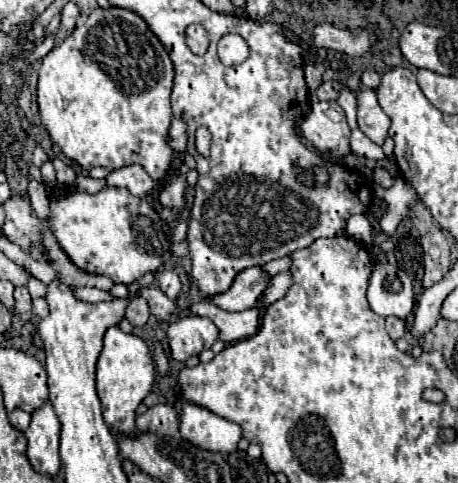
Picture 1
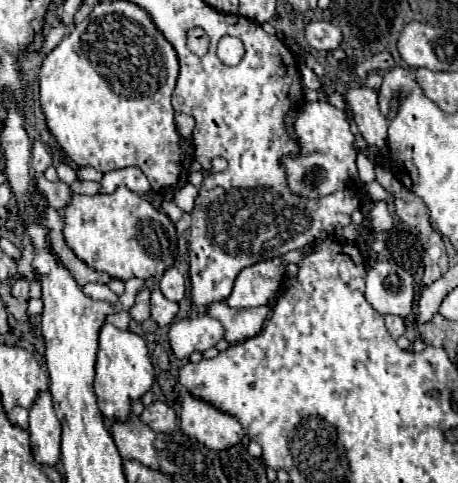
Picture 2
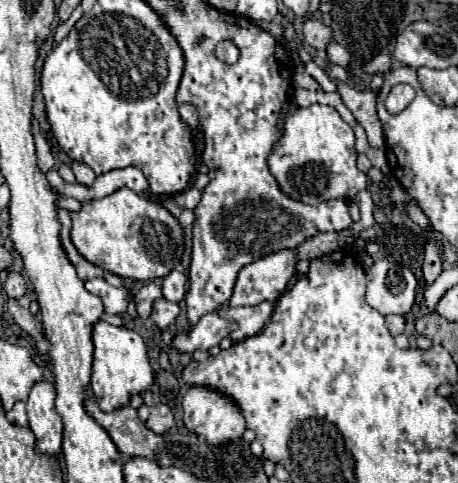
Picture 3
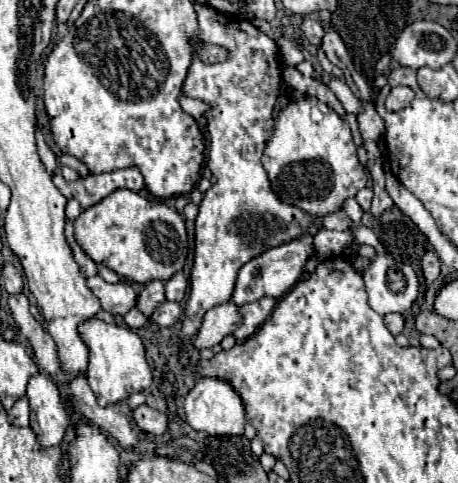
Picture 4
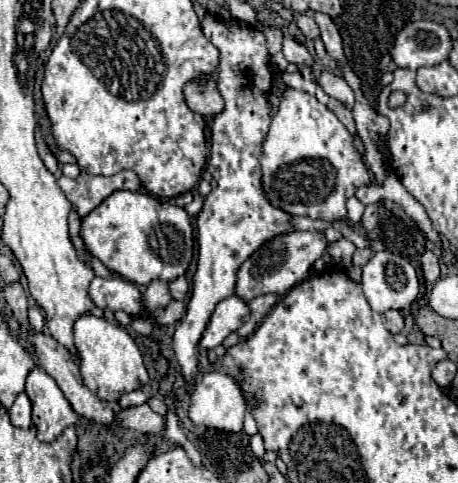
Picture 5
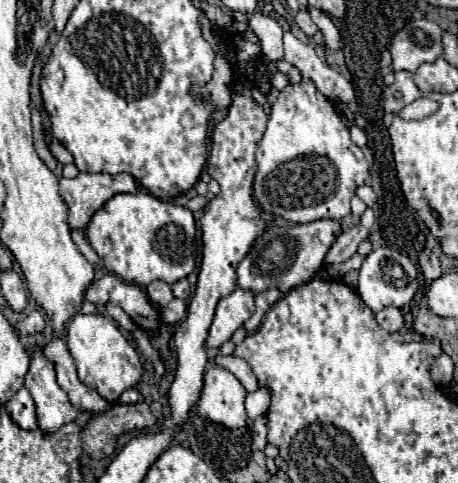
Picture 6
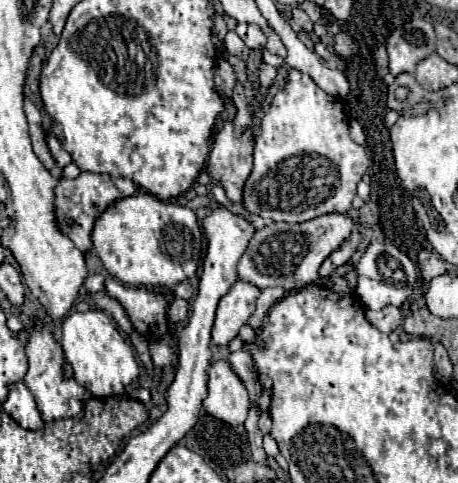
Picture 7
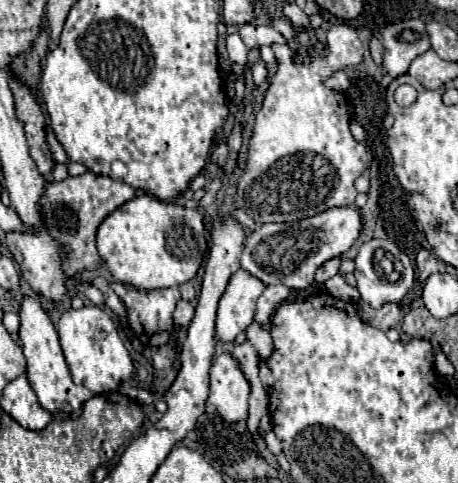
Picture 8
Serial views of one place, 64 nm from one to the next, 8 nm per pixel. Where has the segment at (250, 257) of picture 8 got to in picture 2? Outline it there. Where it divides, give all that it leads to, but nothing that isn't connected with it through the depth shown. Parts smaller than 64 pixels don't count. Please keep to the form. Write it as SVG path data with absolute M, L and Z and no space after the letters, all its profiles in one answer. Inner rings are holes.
M280 258L244 268L236 278L230 296L224 302L236 310L268 304L278 296L276 292L280 290L284 270L286 266Z

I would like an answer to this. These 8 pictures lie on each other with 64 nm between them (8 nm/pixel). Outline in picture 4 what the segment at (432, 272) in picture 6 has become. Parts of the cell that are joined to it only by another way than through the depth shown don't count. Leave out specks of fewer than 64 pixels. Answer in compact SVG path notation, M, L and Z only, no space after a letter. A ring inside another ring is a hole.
M428 250L422 256L422 272L427 284L431 284L440 278L440 258L434 250Z

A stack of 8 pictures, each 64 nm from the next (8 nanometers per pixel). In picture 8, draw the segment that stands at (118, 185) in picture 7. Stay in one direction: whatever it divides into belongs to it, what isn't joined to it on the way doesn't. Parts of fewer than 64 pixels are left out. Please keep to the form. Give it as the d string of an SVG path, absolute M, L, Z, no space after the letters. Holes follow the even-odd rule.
M84 172L76 178L66 178L62 182L52 182L46 188L46 194L40 200L42 206L42 220L44 226L50 230L50 234L66 244L70 248L70 256L64 262L64 270L68 276L76 276L76 272L84 270L96 270L100 256L96 250L96 230L100 222L120 208L124 202L132 200L136 196L136 190L130 184L124 184L122 180L112 180L110 176L100 176L94 172Z

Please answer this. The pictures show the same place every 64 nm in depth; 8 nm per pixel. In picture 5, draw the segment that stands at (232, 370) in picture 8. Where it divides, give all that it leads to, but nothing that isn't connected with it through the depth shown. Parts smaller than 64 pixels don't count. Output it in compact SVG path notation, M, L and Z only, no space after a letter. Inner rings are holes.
M206 372L202 380L196 382L194 390L190 392L190 408L188 416L196 426L206 426L222 432L240 432L242 422L244 422L244 412L246 412L246 400L236 384L236 380L228 374L222 372Z

